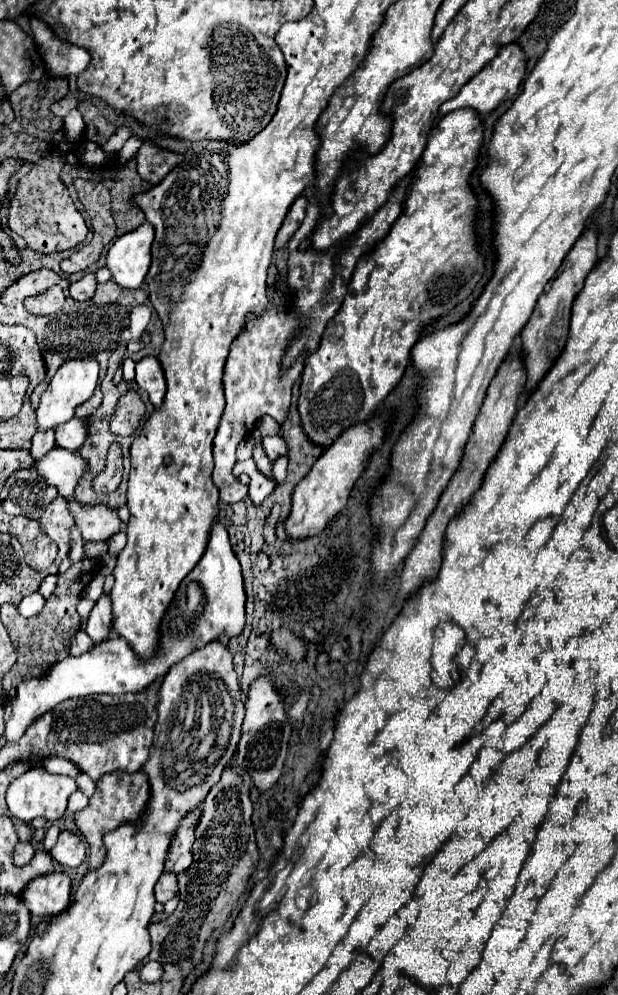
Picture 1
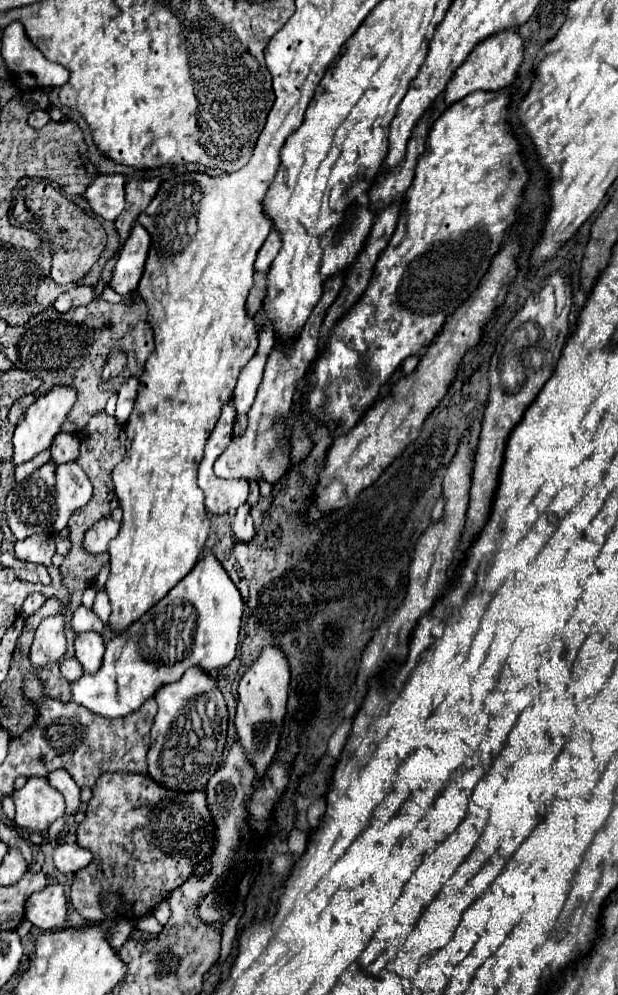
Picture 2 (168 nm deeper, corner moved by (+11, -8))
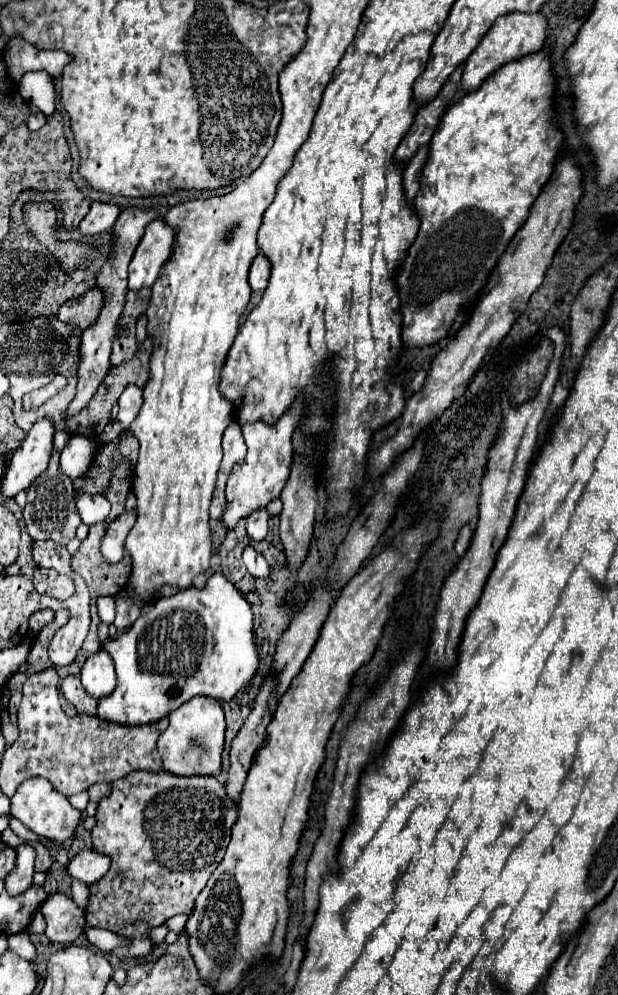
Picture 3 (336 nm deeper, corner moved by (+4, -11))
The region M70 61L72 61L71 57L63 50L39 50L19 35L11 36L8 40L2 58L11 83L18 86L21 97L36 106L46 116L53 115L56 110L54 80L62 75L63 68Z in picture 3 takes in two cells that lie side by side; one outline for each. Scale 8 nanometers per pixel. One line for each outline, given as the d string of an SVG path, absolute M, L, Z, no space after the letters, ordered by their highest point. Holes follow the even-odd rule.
M19 35L11 36L8 40L2 58L11 83L16 85L30 71L47 72L55 80L70 61L71 57L63 50L39 50Z
M30 71L18 83L18 91L26 102L36 106L46 116L56 110L54 79L47 72Z

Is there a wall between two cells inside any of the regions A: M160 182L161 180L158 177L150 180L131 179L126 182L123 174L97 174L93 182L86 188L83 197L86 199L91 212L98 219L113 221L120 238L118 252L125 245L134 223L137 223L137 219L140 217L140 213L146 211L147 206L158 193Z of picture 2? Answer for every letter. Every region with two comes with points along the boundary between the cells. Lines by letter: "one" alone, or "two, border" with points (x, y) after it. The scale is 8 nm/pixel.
A: two, border (126, 182), (124, 184), (123, 210), (113, 221)

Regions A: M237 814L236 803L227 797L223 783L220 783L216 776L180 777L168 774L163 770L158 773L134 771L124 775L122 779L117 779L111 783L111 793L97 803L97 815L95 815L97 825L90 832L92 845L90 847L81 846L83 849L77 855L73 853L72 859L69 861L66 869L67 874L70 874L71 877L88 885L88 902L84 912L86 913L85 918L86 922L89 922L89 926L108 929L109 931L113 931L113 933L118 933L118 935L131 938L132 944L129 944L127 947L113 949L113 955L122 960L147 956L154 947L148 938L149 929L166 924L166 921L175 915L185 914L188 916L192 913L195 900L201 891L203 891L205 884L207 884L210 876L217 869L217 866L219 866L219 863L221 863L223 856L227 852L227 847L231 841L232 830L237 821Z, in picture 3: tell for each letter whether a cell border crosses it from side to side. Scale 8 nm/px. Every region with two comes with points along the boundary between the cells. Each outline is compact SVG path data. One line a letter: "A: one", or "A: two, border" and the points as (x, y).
A: two, border (91, 846), (98, 852), (103, 852), (111, 862), (104, 874), (88, 886)

